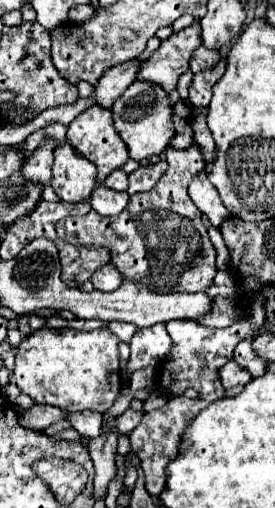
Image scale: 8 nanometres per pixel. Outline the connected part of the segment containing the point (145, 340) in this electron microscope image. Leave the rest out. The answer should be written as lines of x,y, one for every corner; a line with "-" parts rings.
152,325
150,329
138,329
130,341
130,359
122,375
126,383
130,375
142,367
156,365
156,359
164,359
170,353
170,335
166,333
164,325

